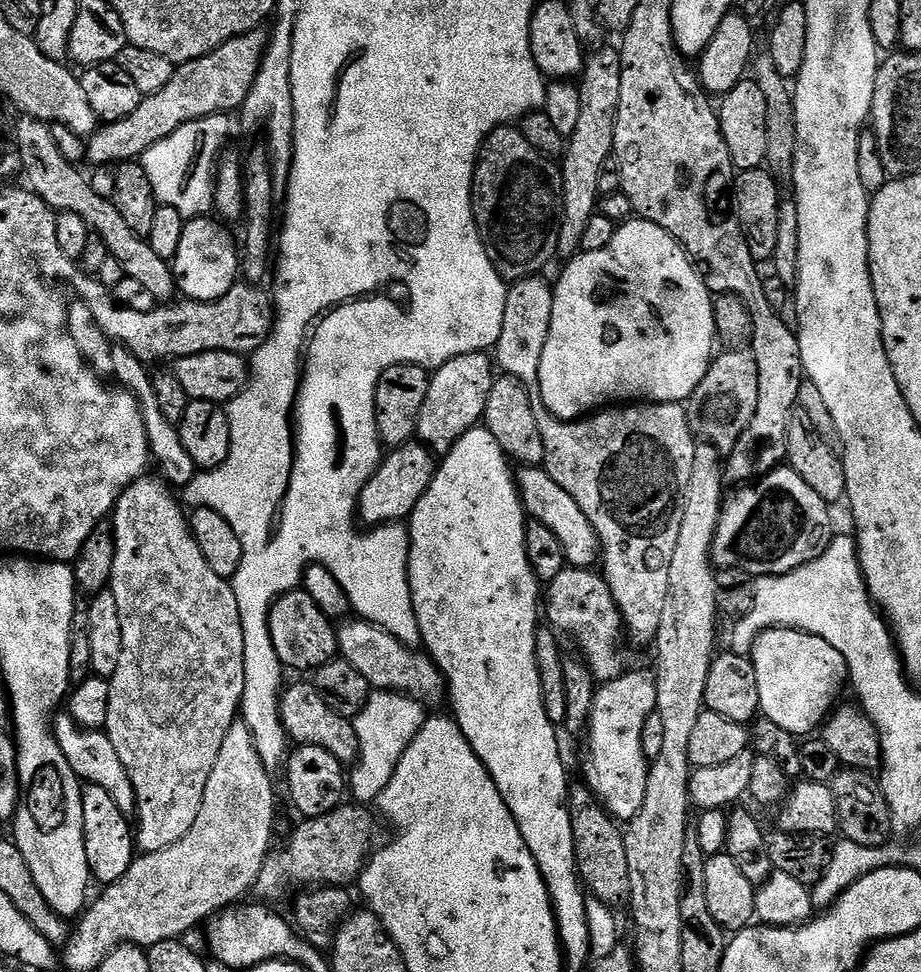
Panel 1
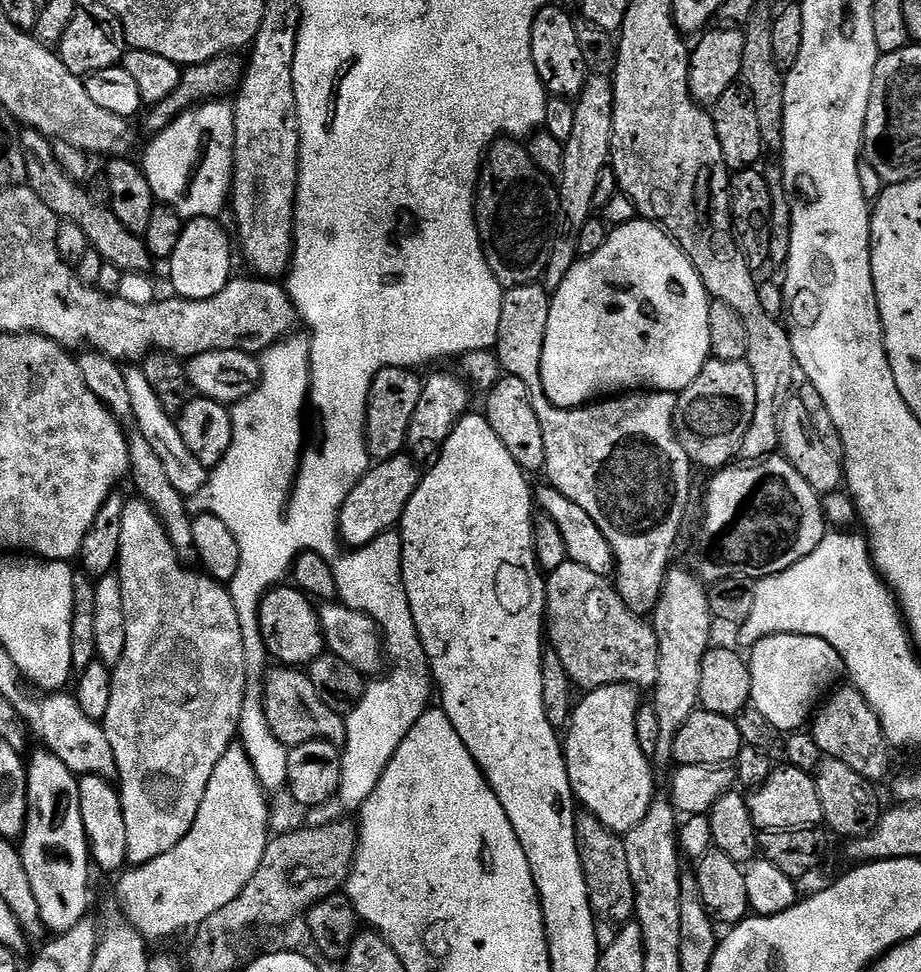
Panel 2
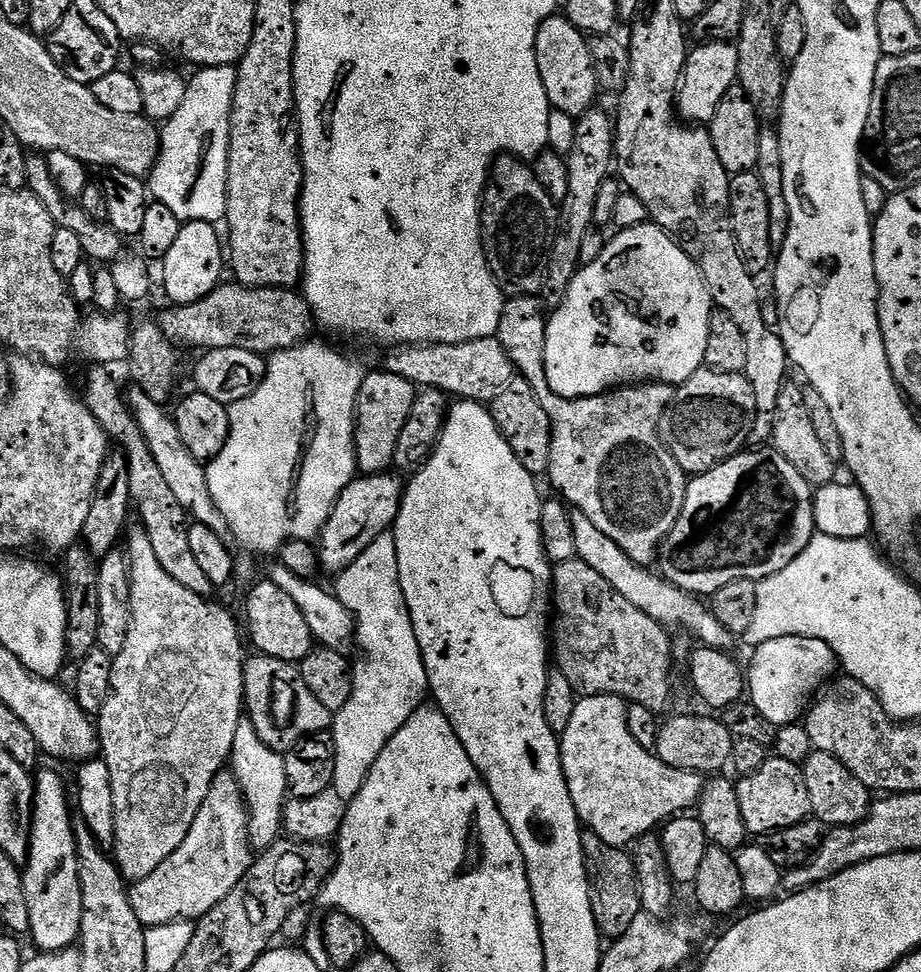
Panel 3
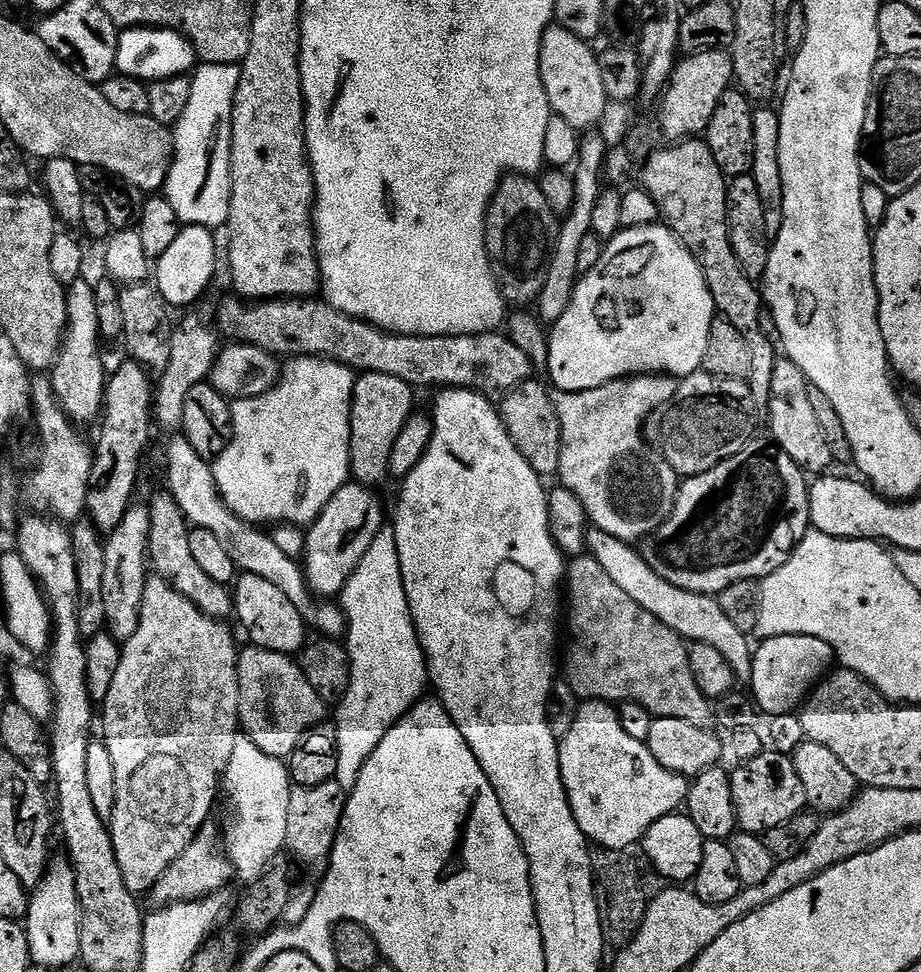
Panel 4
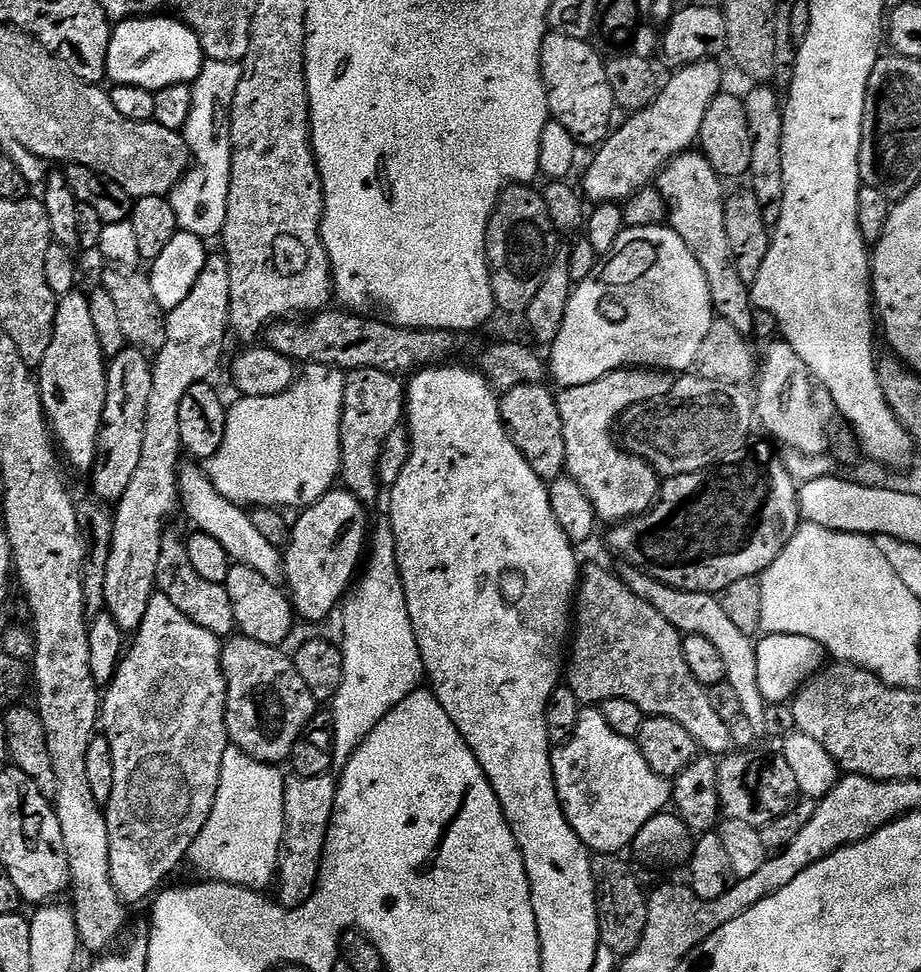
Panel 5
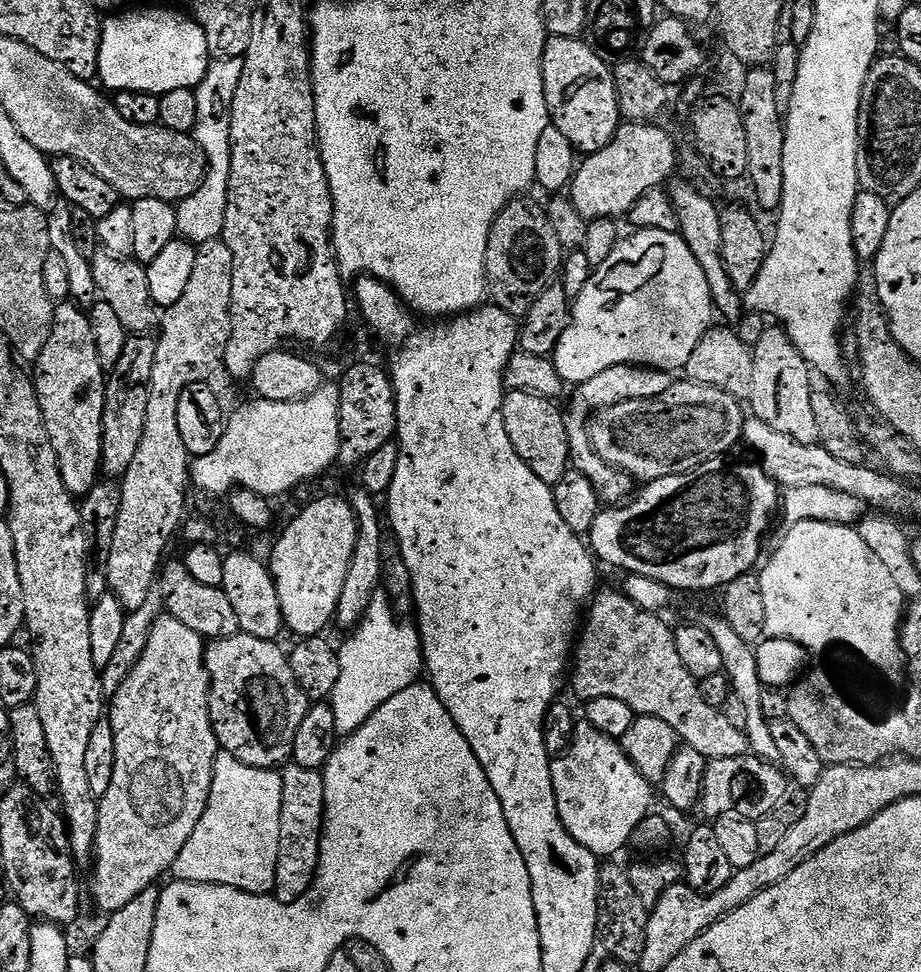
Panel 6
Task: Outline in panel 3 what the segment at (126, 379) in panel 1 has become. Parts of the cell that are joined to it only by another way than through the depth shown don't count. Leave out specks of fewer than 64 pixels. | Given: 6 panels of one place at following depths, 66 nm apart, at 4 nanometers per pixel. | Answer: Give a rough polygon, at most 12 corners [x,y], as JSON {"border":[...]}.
{"border":[[140,388],[126,403],[171,492],[195,523],[227,533],[205,465],[169,409]]}

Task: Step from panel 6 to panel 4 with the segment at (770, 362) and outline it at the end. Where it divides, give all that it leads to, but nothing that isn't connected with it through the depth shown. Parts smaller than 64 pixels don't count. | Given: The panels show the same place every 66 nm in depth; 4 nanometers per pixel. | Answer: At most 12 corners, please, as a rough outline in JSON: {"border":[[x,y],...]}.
{"border":[[787,358],[770,378],[771,439],[808,474],[833,467],[810,385]]}

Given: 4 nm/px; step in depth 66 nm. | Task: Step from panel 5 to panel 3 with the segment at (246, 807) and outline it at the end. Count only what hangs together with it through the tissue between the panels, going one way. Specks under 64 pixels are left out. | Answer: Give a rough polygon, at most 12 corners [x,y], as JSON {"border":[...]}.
{"border":[[247,718],[230,771],[248,806],[253,849],[282,836],[288,787],[281,753]]}

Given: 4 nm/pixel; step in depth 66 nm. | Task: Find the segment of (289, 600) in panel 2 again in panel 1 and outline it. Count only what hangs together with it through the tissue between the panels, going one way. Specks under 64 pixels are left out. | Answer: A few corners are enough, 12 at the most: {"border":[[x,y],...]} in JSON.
{"border":[[303,590],[278,597],[270,642],[285,669],[337,659],[337,625]]}

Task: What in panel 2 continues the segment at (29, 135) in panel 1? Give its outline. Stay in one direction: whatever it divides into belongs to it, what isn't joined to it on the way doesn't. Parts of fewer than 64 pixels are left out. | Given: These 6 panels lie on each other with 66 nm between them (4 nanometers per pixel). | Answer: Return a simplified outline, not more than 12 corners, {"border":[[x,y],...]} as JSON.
{"border":[[20,132],[27,187],[121,273],[147,273],[143,239],[92,198],[41,132]]}

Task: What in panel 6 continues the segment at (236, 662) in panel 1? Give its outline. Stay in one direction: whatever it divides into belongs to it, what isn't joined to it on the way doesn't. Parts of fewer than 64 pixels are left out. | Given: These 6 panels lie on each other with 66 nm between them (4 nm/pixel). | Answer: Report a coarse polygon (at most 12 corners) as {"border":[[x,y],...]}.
{"border":[[157,618],[111,697],[92,896],[153,887],[222,750],[206,640]]}

